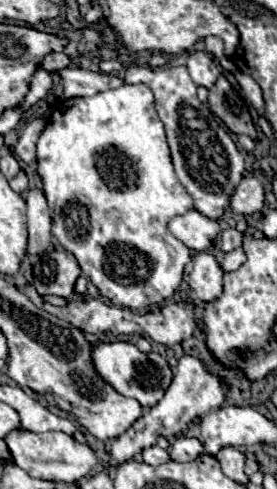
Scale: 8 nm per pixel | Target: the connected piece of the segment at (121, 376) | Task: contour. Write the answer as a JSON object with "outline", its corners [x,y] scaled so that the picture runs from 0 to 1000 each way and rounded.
{"outline":[[[347,697],[332,706],[332,726],[325,730],[332,730],[339,755],[354,755],[354,767],[368,771],[368,779],[404,787],[433,808],[491,816],[527,836],[556,832],[585,816],[585,808],[599,804],[599,796],[621,779],[614,746],[578,722],[542,718],[527,726],[491,706],[455,701],[455,697],[404,697],[404,701]]]}

